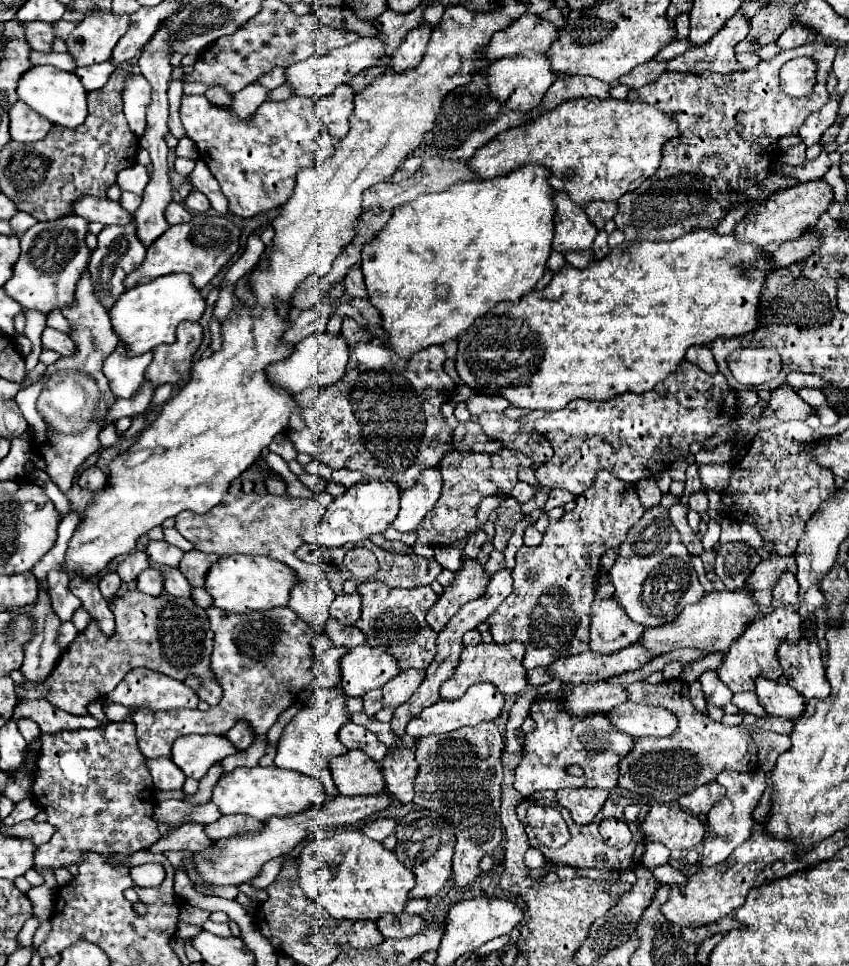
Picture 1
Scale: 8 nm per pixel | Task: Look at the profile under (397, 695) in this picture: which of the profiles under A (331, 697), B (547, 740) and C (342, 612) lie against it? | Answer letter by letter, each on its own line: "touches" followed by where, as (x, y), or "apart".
A: apart
B: apart
C: apart

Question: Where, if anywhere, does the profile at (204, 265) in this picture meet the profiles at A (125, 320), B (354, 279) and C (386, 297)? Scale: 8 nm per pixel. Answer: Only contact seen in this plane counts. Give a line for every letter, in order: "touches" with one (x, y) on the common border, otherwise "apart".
A: touches (179, 273)
B: apart
C: apart

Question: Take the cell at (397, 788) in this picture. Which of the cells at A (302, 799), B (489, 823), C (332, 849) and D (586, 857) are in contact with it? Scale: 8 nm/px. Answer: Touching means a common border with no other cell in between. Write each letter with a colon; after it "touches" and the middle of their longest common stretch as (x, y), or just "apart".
A: apart
B: touches (416, 772)
C: apart
D: apart

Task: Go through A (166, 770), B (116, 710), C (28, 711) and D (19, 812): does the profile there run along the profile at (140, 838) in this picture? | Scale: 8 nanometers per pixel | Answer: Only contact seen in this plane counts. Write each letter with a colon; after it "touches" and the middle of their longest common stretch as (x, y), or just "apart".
A: touches (150, 774)
B: touches (120, 721)
C: touches (71, 729)
D: touches (36, 803)

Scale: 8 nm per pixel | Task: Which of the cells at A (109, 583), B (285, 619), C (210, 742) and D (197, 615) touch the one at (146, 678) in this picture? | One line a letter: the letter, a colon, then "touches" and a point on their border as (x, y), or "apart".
A: apart
B: touches (166, 710)
C: apart
D: touches (146, 668)

